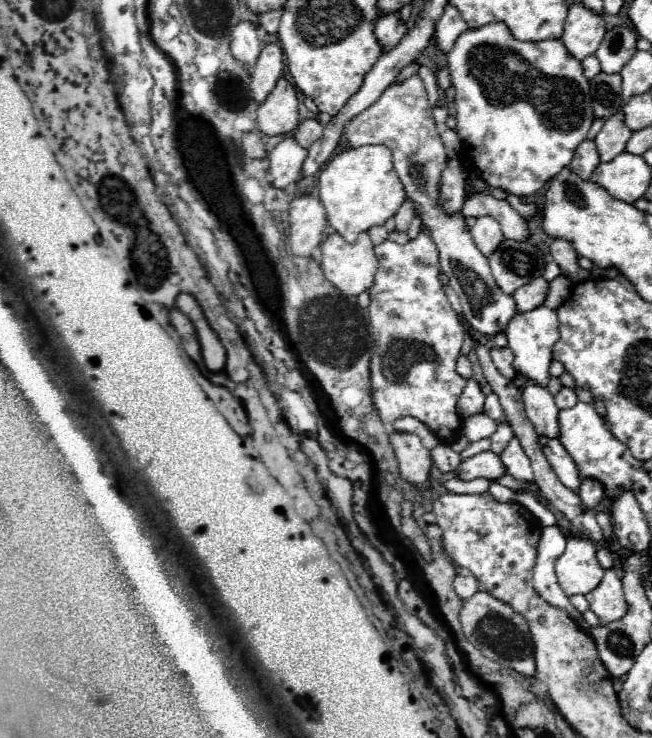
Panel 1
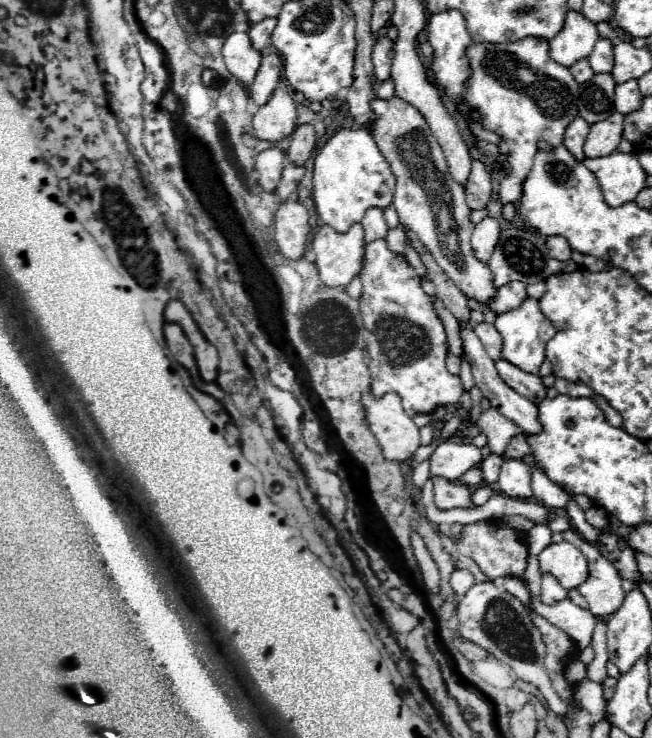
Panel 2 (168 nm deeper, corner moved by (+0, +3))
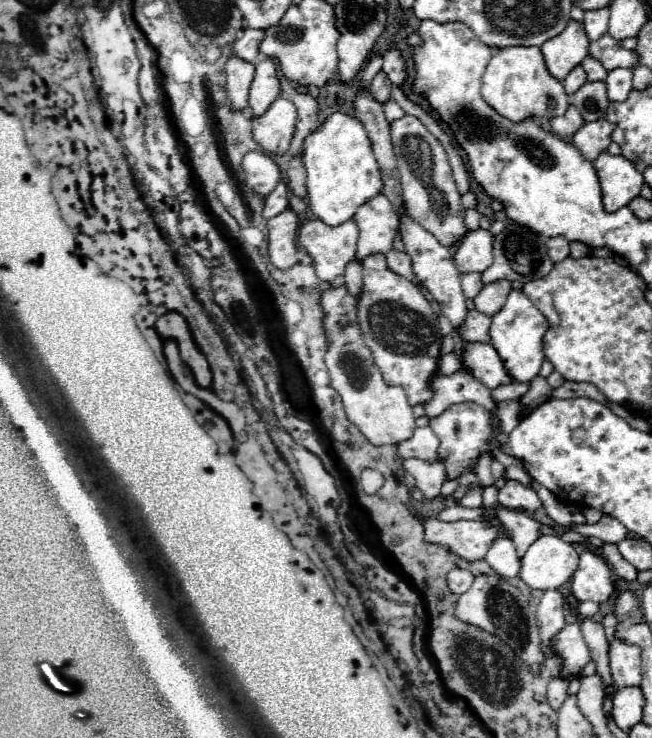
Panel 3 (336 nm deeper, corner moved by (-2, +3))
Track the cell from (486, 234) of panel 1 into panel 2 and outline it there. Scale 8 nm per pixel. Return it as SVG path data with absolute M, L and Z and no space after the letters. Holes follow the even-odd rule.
M490 216L484 218L482 222L478 222L478 224L474 226L470 244L472 244L474 256L476 256L480 262L488 264L488 260L490 260L490 256L492 256L492 252L494 252L494 246L496 246L496 242L498 242L498 236L500 236L500 226L498 226L498 222L496 222L494 218L490 218Z

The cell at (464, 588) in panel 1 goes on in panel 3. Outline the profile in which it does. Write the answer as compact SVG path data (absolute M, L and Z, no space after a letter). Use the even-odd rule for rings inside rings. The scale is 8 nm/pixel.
M454 568L454 570L448 572L448 588L450 588L450 592L454 592L454 594L458 594L458 596L460 596L462 592L466 592L472 582L474 582L474 576L472 576L472 572L468 572L468 570Z

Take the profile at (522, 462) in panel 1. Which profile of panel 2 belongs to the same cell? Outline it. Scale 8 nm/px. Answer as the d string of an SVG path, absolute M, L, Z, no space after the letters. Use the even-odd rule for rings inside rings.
M506 460L500 470L498 488L510 498L532 498L530 466L522 460Z

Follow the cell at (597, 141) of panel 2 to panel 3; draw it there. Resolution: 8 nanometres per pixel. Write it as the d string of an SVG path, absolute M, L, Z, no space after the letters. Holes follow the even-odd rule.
M606 118L602 120L594 120L594 122L586 122L576 134L574 134L574 146L580 150L580 154L594 162L598 154L606 152L610 142L612 142L612 132L614 132L614 124L608 122Z

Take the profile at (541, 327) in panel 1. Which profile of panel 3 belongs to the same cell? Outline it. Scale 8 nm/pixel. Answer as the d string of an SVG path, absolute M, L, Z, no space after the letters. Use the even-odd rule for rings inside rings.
M512 290L506 304L504 304L504 308L498 314L492 316L492 328L490 328L492 346L498 350L504 366L508 368L510 376L516 382L530 384L540 374L540 366L544 362L542 340L544 340L546 330L548 330L546 318L532 304L532 300L520 290Z

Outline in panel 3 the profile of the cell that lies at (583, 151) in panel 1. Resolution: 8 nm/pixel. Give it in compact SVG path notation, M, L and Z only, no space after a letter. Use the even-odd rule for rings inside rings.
M570 106L564 116L558 116L558 118L548 120L548 122L552 124L554 132L558 132L560 136L574 136L574 132L578 132L584 126L584 120L574 106Z

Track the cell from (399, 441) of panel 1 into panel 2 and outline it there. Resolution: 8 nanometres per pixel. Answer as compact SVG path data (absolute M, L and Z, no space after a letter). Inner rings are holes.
M362 392L360 402L362 402L364 414L366 414L366 418L364 418L366 426L376 436L376 440L384 452L384 458L394 460L394 462L410 460L412 454L416 452L416 448L420 446L420 432L418 432L418 426L412 422L412 418L404 412L400 396L390 392L390 394L384 394L382 398L376 398L372 392Z

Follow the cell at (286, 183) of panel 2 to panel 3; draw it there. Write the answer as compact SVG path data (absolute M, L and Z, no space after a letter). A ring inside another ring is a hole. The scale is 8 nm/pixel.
M280 182L276 186L276 190L266 198L266 204L264 204L264 218L272 218L280 212L284 212L288 208L288 186L284 182Z

